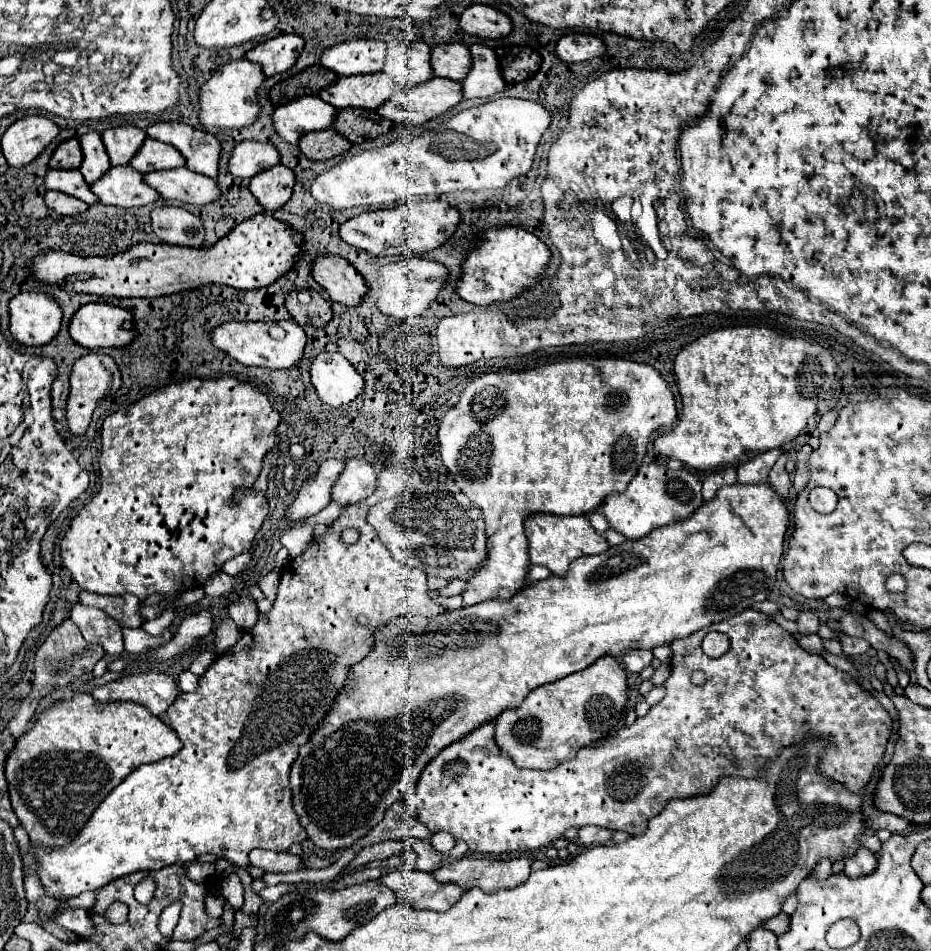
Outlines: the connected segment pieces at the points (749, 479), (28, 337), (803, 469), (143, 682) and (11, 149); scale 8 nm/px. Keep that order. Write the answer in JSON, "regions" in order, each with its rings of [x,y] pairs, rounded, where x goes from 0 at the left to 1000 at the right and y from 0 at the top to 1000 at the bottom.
{"regions":[[[[826,472],[813,481],[809,481],[807,485],[794,489],[792,493],[792,506],[794,508],[820,508],[824,504],[826,493],[830,491],[830,487],[839,481],[839,472]]],[[[20,308],[10,317],[10,348],[29,365],[53,361],[66,344],[66,325],[50,308]]],[[[863,468],[856,474],[856,493],[854,493],[854,499],[852,499],[854,518],[858,518],[863,514],[863,510],[867,510],[867,481],[869,481],[869,476],[871,476],[869,468]]],[[[160,706],[149,710],[132,710],[126,716],[100,725],[98,731],[106,737],[145,737],[156,741],[164,752],[173,752],[188,739],[192,725],[186,712]]],[[[29,121],[16,127],[1,146],[8,171],[12,176],[33,171],[61,142],[63,134],[46,121]]]]}

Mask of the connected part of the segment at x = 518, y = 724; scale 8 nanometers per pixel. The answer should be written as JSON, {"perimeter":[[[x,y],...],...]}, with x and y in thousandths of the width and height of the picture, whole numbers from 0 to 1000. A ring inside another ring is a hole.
{"perimeter":[[[648,689],[631,703],[577,722],[557,743],[540,748],[532,756],[532,779],[555,807],[594,809],[613,798],[622,785],[652,775],[665,760],[671,737],[673,708],[658,689]]]}

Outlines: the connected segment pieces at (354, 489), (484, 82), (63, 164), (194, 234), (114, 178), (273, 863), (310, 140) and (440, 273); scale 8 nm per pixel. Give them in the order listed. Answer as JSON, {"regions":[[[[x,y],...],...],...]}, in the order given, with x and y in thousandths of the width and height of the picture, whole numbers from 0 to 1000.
{"regions":[[[[373,483],[373,489],[358,514],[358,527],[366,531],[390,527],[405,514],[405,506],[407,504],[398,487],[392,483]]],[[[506,47],[506,75],[495,85],[495,100],[497,104],[512,104],[512,102],[527,102],[542,94],[540,79],[536,77],[536,66],[530,52],[521,47]]],[[[72,146],[68,148],[55,169],[53,169],[53,176],[55,178],[85,178],[89,165],[87,165],[87,157],[85,157],[85,148],[83,146]]],[[[169,218],[162,222],[164,243],[175,256],[194,260],[216,260],[218,256],[218,234],[212,226],[194,218]]],[[[139,174],[119,176],[108,188],[98,192],[96,197],[111,216],[149,218],[171,209],[171,203],[156,195],[154,184],[149,180],[143,180]]],[[[272,893],[267,897],[267,907],[287,918],[313,918],[313,916],[330,914],[330,910],[325,907],[325,901],[319,901],[313,897],[285,895],[285,893]]],[[[347,136],[347,138],[334,138],[321,146],[323,161],[334,169],[349,169],[360,163],[373,161],[377,155],[371,144],[364,144],[360,136]]],[[[452,270],[431,272],[431,274],[414,279],[409,283],[407,295],[409,295],[411,310],[405,312],[403,321],[407,323],[407,327],[416,327],[416,333],[424,333],[424,335],[439,335],[439,333],[454,331],[454,327],[469,312],[478,293],[480,293],[480,283],[474,277],[459,274],[459,272],[452,272]]]]}

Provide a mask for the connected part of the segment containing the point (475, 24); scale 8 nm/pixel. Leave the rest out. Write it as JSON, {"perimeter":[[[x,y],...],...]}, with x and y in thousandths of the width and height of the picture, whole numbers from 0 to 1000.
{"perimeter":[[[506,5],[497,12],[493,28],[504,37],[536,41],[549,35],[549,20],[540,12],[534,12],[525,5]]]}

